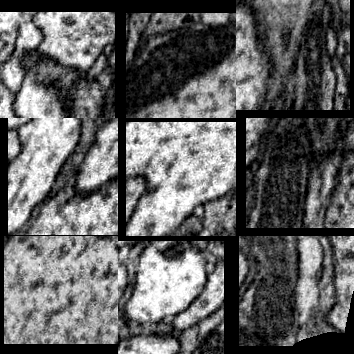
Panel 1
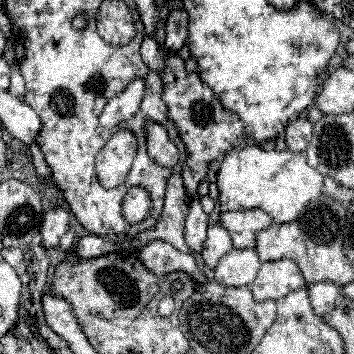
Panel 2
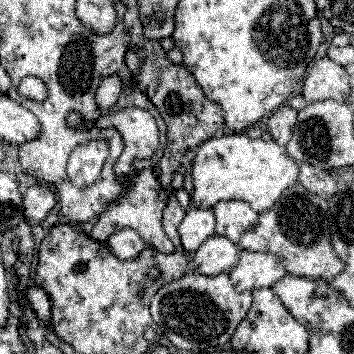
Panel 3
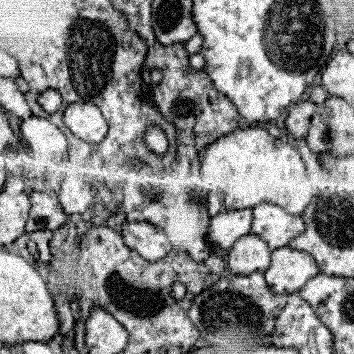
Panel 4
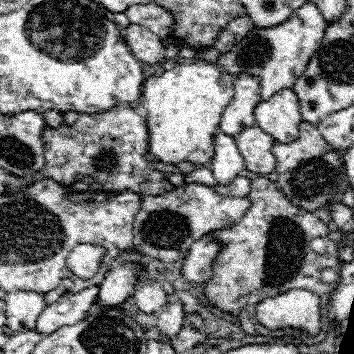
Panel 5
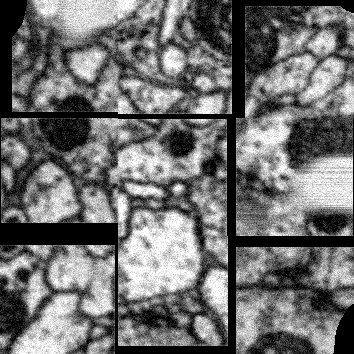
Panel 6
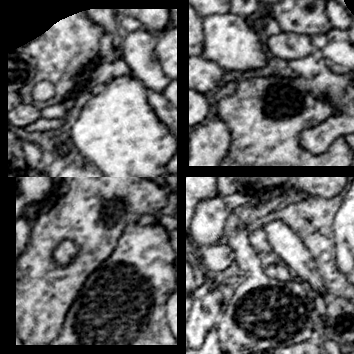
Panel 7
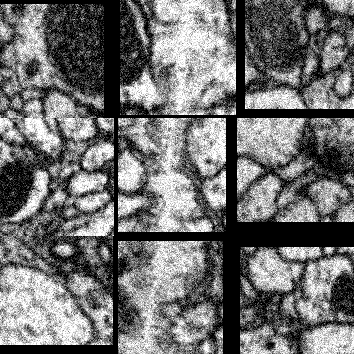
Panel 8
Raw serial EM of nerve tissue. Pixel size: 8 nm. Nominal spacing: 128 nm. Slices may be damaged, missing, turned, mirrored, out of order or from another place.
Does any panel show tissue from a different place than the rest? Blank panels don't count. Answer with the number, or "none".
1

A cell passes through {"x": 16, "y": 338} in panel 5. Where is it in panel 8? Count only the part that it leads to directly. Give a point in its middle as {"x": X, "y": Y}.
{"x": 36, "y": 129}

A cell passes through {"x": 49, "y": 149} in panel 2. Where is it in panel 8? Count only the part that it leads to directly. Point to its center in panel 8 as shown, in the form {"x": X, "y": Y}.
{"x": 95, "y": 63}

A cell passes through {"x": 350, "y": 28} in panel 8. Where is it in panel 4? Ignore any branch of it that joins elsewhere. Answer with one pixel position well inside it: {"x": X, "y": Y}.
{"x": 334, "y": 128}

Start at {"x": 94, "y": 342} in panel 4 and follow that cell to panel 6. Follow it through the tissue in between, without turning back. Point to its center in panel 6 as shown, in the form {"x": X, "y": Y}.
{"x": 85, "y": 63}

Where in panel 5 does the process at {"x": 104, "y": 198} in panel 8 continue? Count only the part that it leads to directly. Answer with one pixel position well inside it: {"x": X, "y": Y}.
{"x": 170, "y": 320}

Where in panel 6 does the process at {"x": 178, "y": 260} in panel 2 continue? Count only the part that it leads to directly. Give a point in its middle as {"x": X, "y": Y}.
{"x": 154, "y": 101}

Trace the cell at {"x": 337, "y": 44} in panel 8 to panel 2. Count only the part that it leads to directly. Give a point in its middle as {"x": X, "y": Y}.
{"x": 299, "y": 133}

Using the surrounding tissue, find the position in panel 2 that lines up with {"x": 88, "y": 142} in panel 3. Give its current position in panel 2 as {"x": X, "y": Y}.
{"x": 110, "y": 149}

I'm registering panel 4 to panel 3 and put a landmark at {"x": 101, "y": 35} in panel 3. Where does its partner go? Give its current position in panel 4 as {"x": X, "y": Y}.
{"x": 112, "y": 41}

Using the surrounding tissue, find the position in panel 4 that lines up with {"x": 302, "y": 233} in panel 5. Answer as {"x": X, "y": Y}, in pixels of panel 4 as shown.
{"x": 184, "y": 315}

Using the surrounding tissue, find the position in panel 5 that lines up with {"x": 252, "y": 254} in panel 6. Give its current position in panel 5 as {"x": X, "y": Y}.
{"x": 94, "y": 130}

